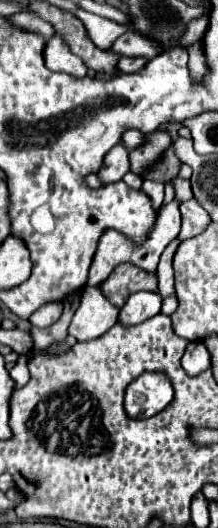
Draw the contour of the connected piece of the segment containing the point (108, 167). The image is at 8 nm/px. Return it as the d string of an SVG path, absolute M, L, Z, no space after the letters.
M117 144L107 156L105 162L101 166L101 170L97 172L101 184L111 184L121 180L125 174L129 172L129 152L123 144Z

